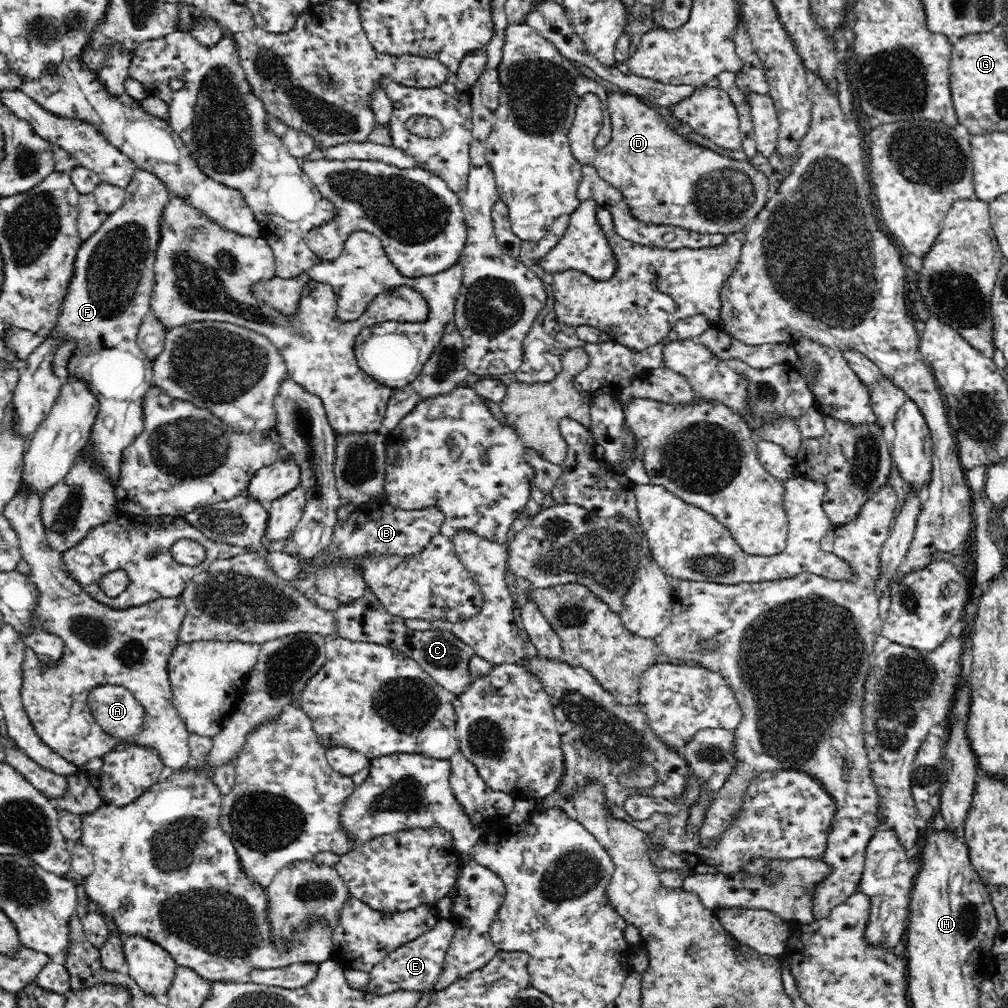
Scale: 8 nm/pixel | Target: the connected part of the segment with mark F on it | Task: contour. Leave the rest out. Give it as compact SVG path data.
M137 165L125 191L122 208L109 214L98 232L80 247L77 275L70 283L61 318L52 332L56 335L64 331L70 339L82 341L69 372L82 373L101 399L101 414L91 437L97 439L114 485L122 450L142 432L142 398L153 385L150 360L144 358L136 341L141 320L151 313L157 283L157 250L166 228L166 211L173 199L160 176Z

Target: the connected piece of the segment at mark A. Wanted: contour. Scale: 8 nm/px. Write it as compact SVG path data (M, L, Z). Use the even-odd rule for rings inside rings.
M114 684L95 685L88 692L87 706L96 724L119 739L129 740L145 716L130 691Z

